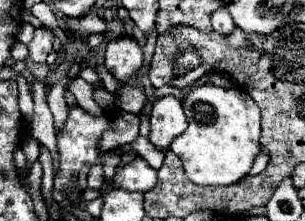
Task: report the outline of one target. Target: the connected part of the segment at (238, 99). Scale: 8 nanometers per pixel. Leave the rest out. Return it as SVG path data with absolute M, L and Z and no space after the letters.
M202 86L184 98L184 112L188 118L188 128L184 134L172 140L170 150L182 160L186 176L198 186L228 186L248 176L260 152L260 110L256 102L248 98L248 94L244 94L240 88Z

